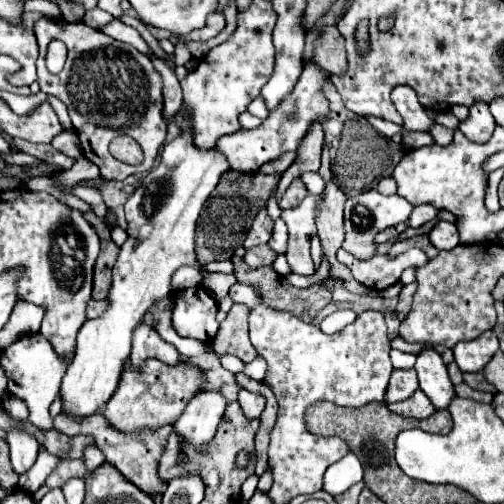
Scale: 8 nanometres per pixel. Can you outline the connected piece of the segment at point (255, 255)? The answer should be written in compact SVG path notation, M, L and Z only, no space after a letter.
M266 244L264 246L256 246L256 248L250 248L244 256L244 262L250 266L250 268L262 268L262 266L270 266L276 258L276 252L270 250Z

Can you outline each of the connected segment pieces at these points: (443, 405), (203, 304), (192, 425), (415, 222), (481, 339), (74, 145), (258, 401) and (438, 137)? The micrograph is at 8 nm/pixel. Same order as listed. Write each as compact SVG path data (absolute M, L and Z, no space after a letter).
M424 348L416 360L416 372L420 380L420 390L430 398L436 410L446 410L454 400L454 384L450 382L448 368L440 354L432 348Z
M202 286L178 290L172 300L172 326L180 336L200 336L202 342L216 336L218 304Z
M200 392L186 406L182 418L174 424L174 432L184 444L202 450L214 438L216 428L224 416L224 408L226 398L220 392Z
M420 204L420 206L416 206L416 208L412 210L408 224L410 224L412 228L418 228L418 226L430 222L430 220L436 218L436 216L438 216L438 208L436 208L436 206L432 206L432 204Z
M492 330L480 334L470 342L454 346L454 360L462 372L480 372L498 350L498 338Z
M60 132L58 136L52 138L52 146L70 158L78 158L82 154L80 142L74 132Z
M244 388L238 394L238 402L240 402L242 410L244 410L244 416L250 418L250 420L260 418L260 414L264 410L264 404L266 404L266 400L260 394L252 394L252 392L244 390Z
M434 124L434 126L428 130L428 134L434 138L434 142L436 142L436 144L440 144L440 146L446 146L446 144L452 140L452 134L454 134L454 130L448 130L448 128L440 126L440 124Z

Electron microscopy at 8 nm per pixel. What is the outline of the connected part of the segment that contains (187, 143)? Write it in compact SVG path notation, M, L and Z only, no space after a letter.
M182 128L182 136L178 140L172 140L170 144L166 144L162 148L160 154L160 164L156 168L152 168L146 178L142 180L142 184L134 190L134 194L128 198L126 202L126 220L128 220L128 240L122 244L118 260L114 264L112 270L112 288L108 294L110 300L110 308L96 320L88 320L84 322L84 326L78 332L78 352L74 356L74 362L70 364L68 372L62 378L60 384L60 398L62 398L62 412L74 420L82 420L88 418L96 412L100 412L106 402L112 398L112 394L116 392L118 384L120 384L120 376L124 372L124 364L130 358L132 352L132 336L136 326L142 322L144 314L158 304L160 300L164 300L170 292L170 280L172 274L180 268L180 266L196 266L202 270L204 276L208 276L210 272L196 260L194 254L194 236L196 236L196 222L200 216L200 210L204 206L204 202L208 200L208 196L212 194L212 190L216 188L220 176L228 170L228 160L216 152L216 150L198 150L192 142L190 130Z

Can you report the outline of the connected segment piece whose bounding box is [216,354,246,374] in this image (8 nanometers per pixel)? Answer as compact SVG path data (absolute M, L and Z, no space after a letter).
M216 354L218 356L218 360L220 360L220 364L226 368L226 370L230 370L230 372L242 372L244 370L244 362L240 362L240 358L238 356L232 356L232 354Z

